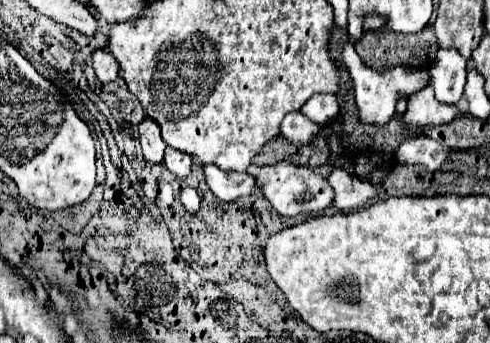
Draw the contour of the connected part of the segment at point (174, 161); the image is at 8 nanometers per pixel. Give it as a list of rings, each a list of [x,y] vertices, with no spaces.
[[[167,146],[165,150],[165,160],[163,164],[167,166],[169,172],[173,172],[177,178],[185,178],[191,172],[191,154],[185,154],[181,150],[175,150],[171,146]]]

